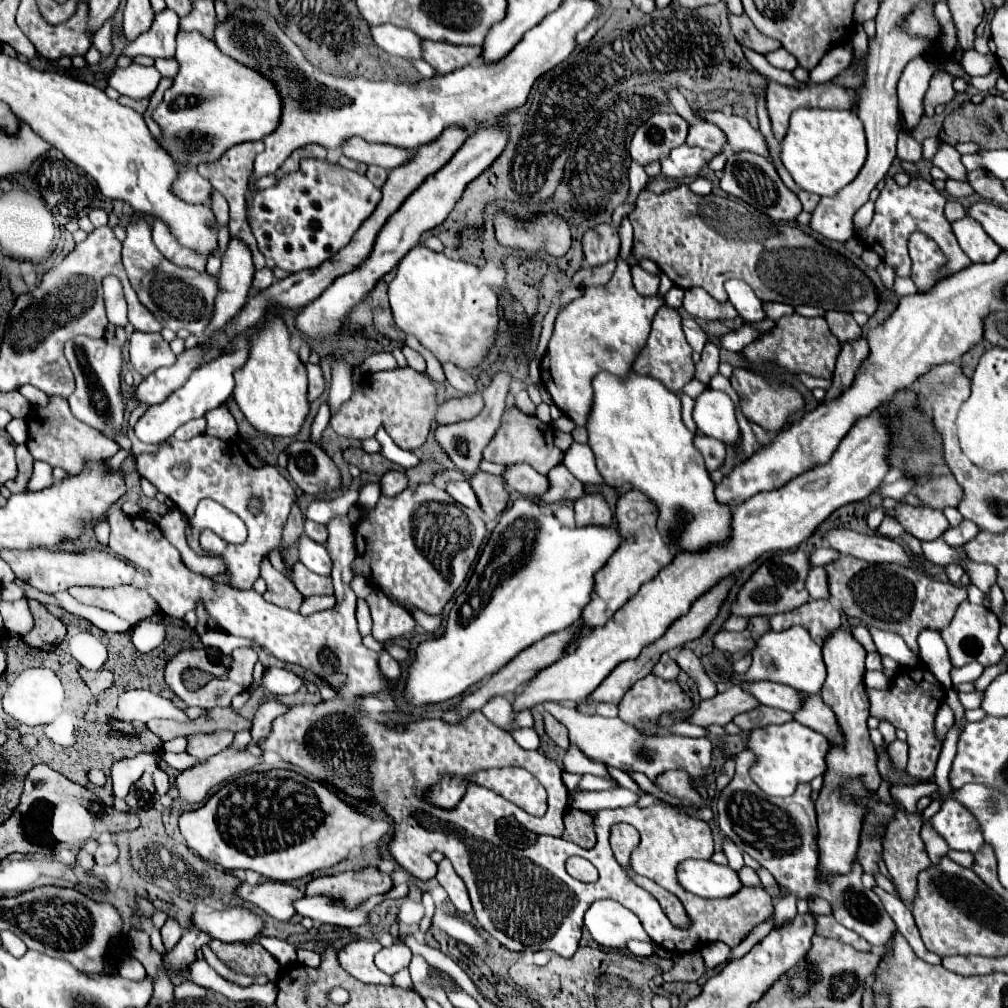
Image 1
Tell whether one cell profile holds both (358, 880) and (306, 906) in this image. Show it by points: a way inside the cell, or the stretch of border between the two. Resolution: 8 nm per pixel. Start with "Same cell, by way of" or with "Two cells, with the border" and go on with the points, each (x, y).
Two cells, with the border (305, 896), (328, 896), (335, 900), (335, 902), (341, 902), (345, 908), (349, 909), (358, 908), (362, 905), (366, 906)

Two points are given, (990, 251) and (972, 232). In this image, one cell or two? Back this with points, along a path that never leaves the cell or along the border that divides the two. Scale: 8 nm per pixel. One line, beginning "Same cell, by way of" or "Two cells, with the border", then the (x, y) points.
Same cell, by way of (980, 241)

